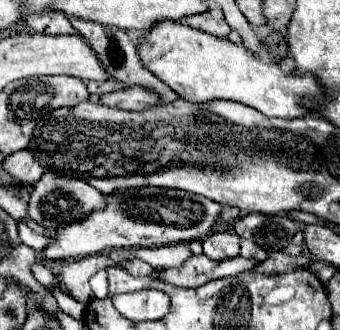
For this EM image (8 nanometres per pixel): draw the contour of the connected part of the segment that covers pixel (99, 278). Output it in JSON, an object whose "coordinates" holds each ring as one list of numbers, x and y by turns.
{"coordinates":[[97,271,93,277,91,277,91,289,93,289,93,295,95,297,105,297,109,295,107,291,107,273,105,271]]}

